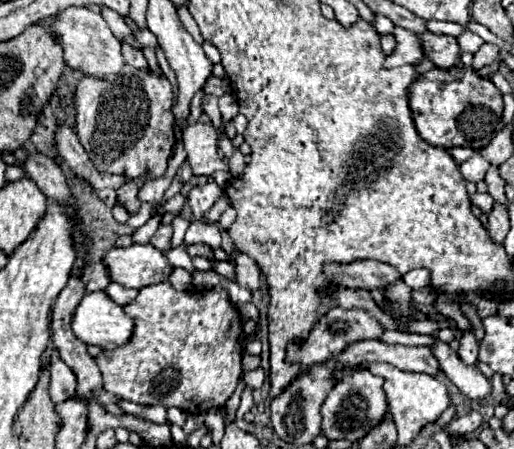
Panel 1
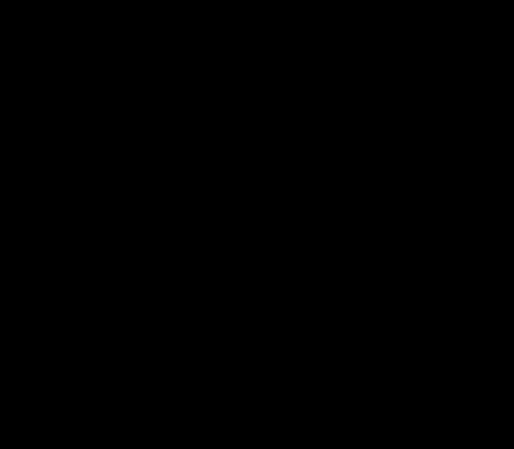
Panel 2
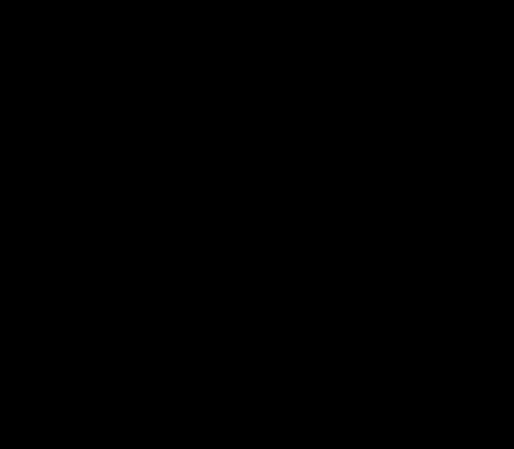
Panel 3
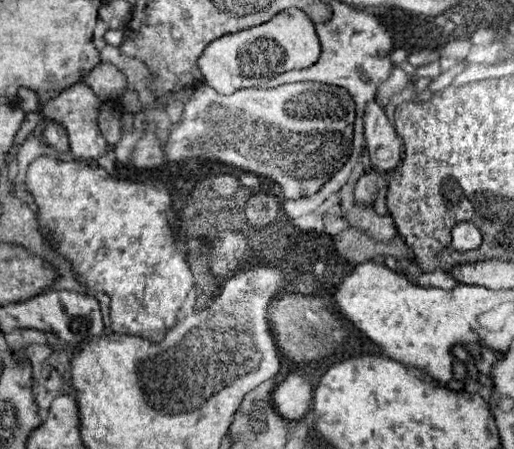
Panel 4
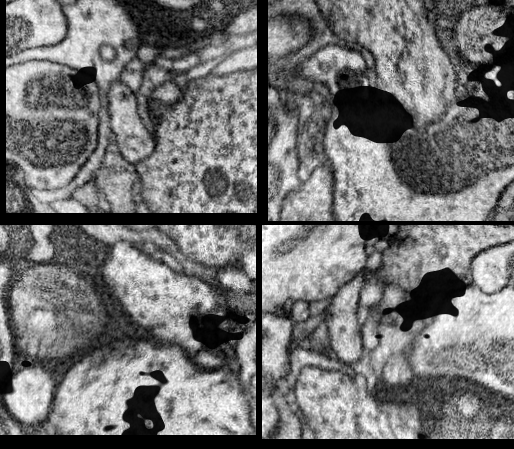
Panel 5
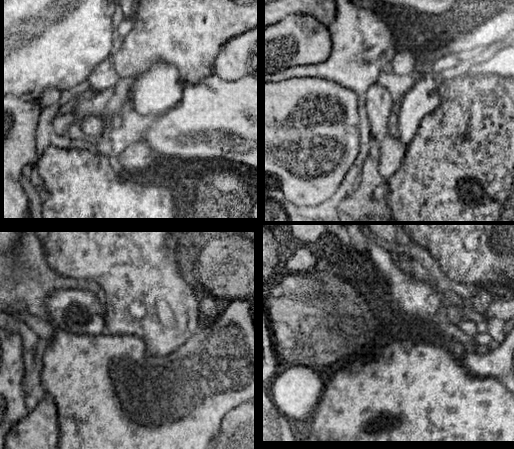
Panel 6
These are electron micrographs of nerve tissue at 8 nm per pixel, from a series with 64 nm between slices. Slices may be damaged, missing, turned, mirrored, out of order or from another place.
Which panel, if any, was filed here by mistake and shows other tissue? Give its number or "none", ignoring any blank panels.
1

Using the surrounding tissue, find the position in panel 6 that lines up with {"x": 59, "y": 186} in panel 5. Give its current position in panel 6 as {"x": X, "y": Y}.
{"x": 319, "y": 198}

